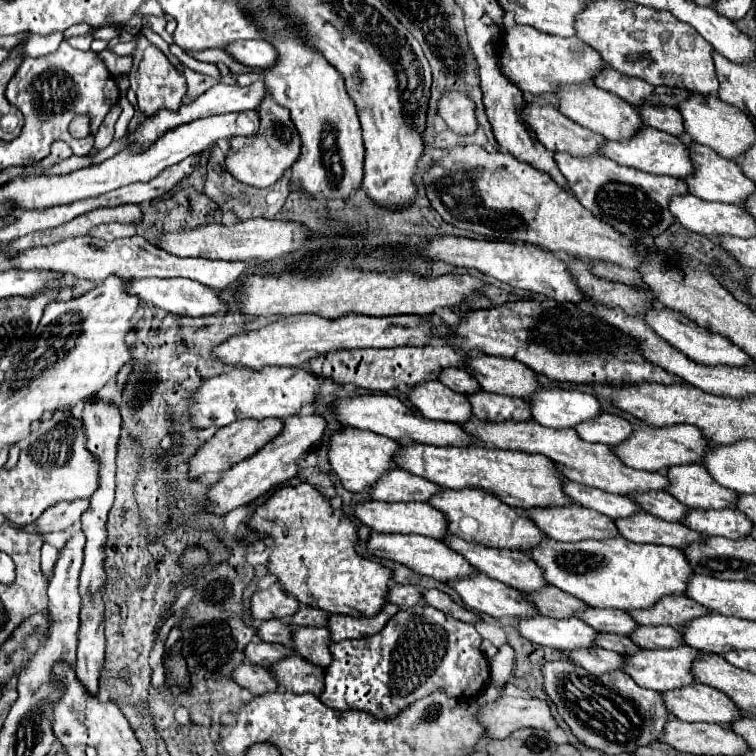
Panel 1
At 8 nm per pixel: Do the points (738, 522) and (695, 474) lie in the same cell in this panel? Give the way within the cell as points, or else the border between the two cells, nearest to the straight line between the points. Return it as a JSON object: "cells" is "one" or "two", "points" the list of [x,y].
{"cells":"two","points":[[691,509],[721,510],[737,508]]}

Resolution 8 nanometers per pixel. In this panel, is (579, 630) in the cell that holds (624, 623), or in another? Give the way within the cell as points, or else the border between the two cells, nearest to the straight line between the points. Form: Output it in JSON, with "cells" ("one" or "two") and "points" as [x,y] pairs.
{"cells":"two","points":[[576,616],[580,620],[583,620],[585,621],[585,623],[591,625],[591,627],[594,627],[595,629],[602,631],[602,633]]}

